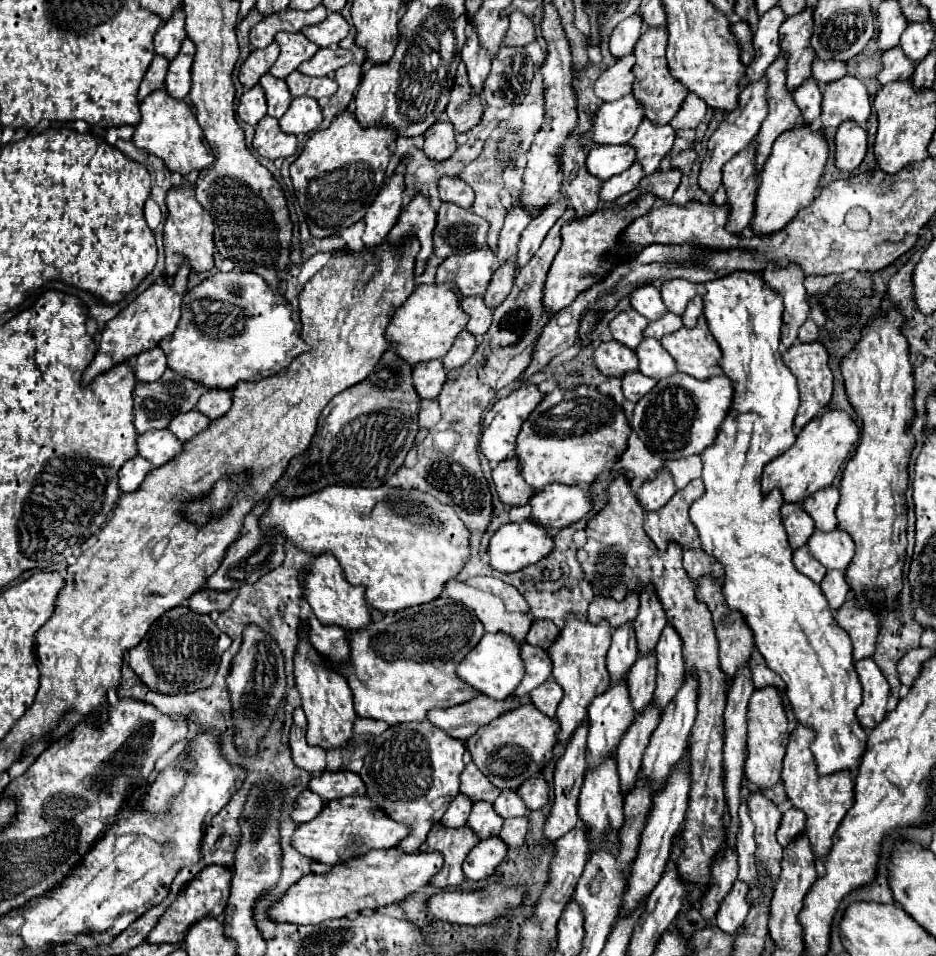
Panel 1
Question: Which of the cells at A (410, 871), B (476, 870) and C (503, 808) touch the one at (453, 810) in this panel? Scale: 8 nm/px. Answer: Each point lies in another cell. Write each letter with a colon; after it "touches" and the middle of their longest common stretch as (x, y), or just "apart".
A: apart
B: apart
C: apart

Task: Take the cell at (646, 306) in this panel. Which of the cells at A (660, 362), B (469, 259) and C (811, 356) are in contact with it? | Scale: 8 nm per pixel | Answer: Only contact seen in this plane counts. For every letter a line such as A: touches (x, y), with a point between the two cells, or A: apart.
A: apart
B: apart
C: apart

